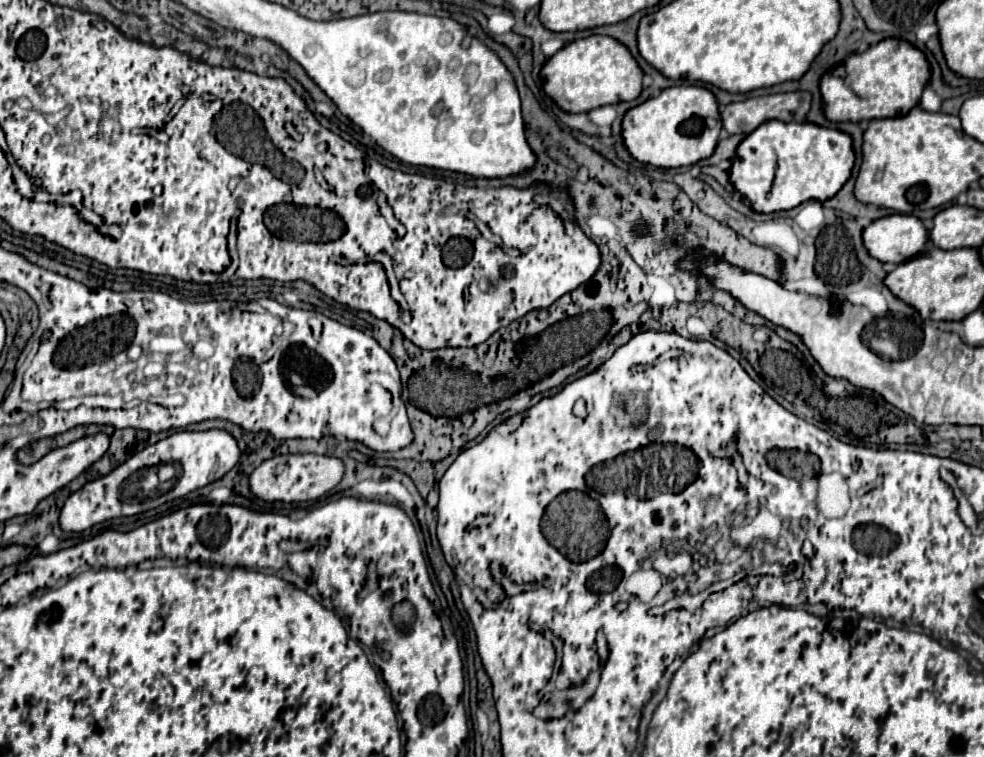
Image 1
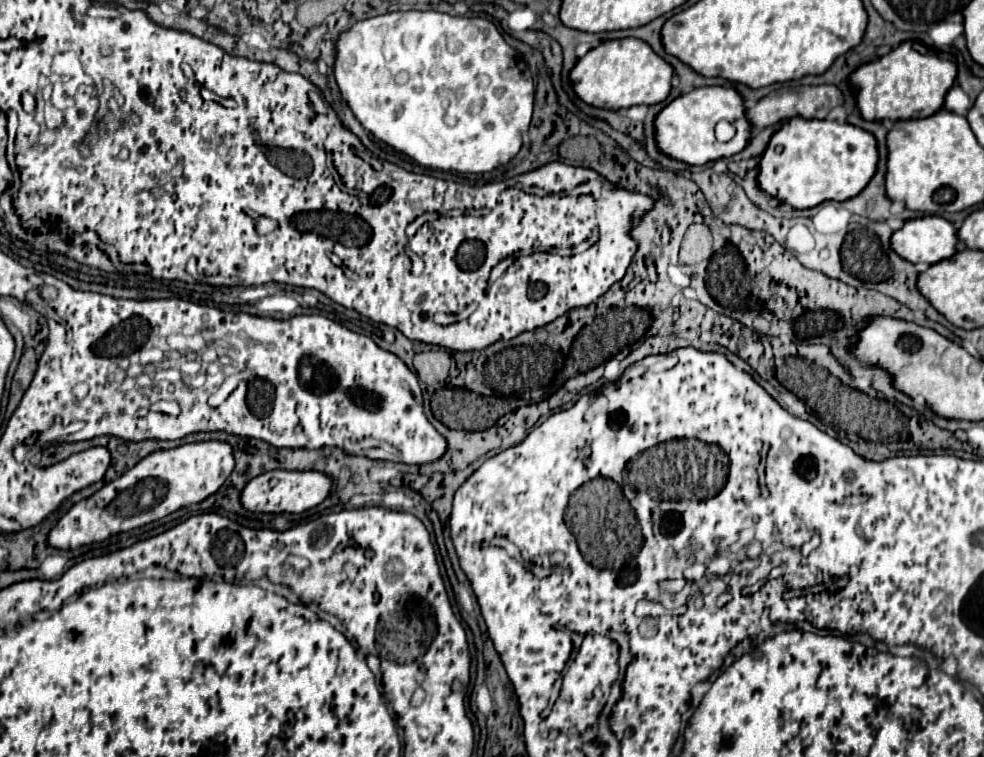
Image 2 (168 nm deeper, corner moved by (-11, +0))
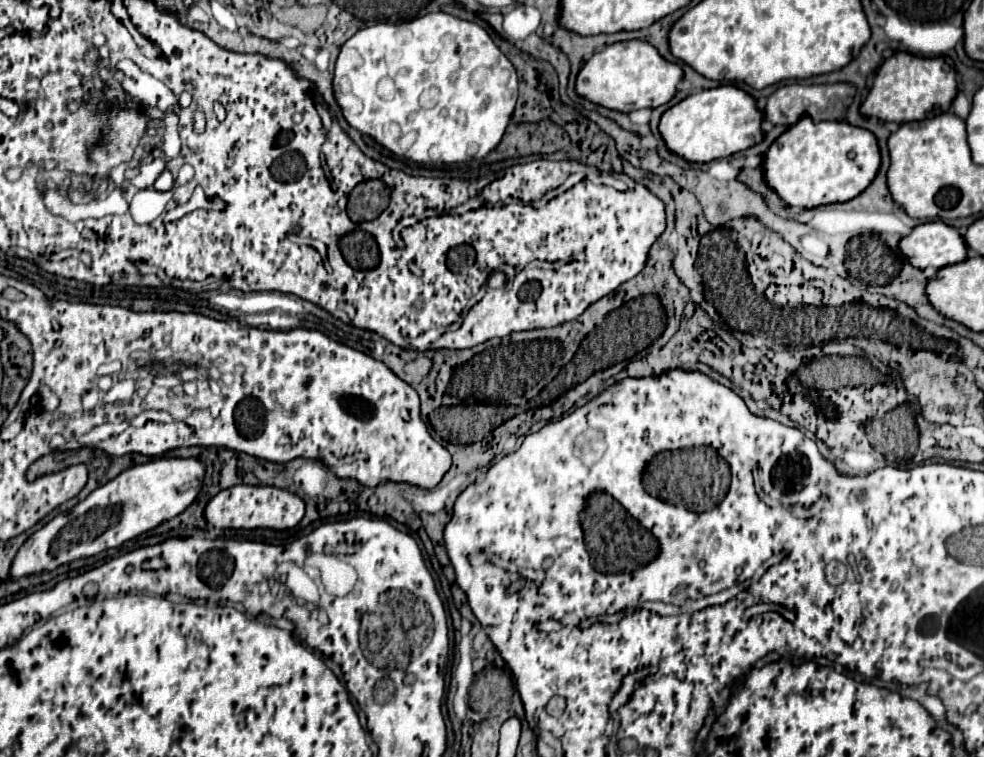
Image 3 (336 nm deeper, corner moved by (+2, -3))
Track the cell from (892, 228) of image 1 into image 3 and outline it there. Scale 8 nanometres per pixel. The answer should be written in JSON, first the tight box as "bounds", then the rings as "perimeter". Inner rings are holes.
{"bounds":[899,221,967,269],"perimeter":[[[929,221],[917,225],[911,235],[899,243],[903,255],[917,269],[947,267],[967,259],[967,243],[961,233],[943,221]]]}

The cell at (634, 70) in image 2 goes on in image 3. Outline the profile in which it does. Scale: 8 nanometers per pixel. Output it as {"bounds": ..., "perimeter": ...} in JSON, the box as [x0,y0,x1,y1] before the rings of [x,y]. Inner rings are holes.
{"bounds":[575,39,683,113],"perimeter":[[[641,39],[621,41],[595,53],[585,67],[579,71],[575,81],[575,91],[607,109],[631,113],[645,107],[659,107],[671,101],[677,93],[677,83],[683,79],[683,69],[677,63],[667,61],[659,51]]]}

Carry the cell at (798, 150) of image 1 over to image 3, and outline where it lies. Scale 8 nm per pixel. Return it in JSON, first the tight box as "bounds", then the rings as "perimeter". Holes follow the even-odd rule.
{"bounds":[765,117,881,207],"perimeter":[[[811,117],[801,119],[793,127],[789,127],[767,151],[765,155],[765,179],[771,189],[779,193],[779,197],[791,207],[821,207],[831,203],[845,203],[855,199],[869,183],[875,179],[881,167],[881,153],[877,145],[877,137],[861,127],[855,127],[847,121],[819,121],[815,123]]]}

